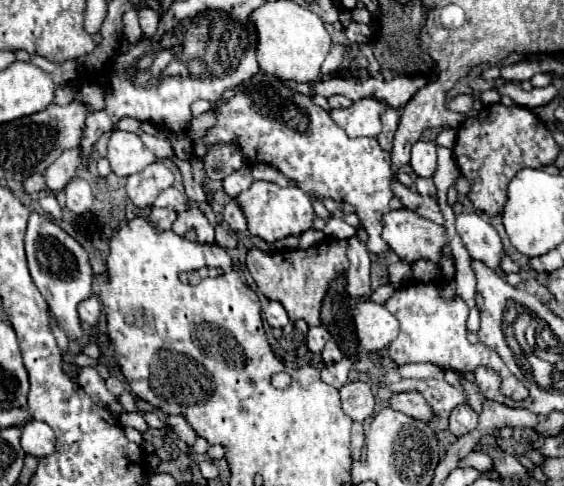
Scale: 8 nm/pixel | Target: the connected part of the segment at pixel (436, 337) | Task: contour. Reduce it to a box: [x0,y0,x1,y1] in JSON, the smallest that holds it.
[384,281,528,401]

